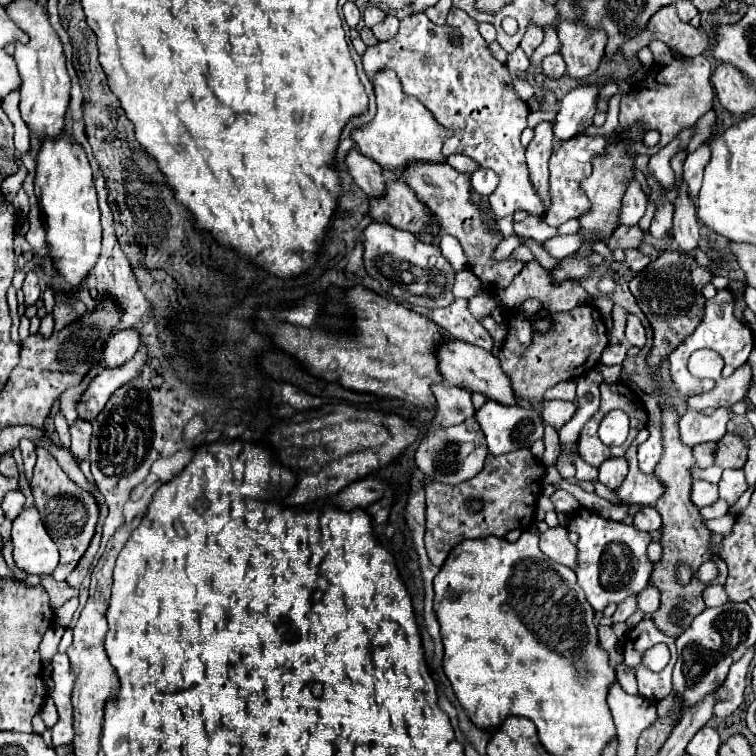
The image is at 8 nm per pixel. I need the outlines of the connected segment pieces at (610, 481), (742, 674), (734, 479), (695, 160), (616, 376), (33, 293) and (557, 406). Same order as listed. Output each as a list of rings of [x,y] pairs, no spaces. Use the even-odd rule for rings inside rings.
[[[608,458],[602,462],[598,470],[600,470],[598,478],[602,484],[606,484],[608,488],[617,488],[628,474],[628,462],[626,458]]]
[[[750,648],[736,664],[732,664],[728,678],[722,686],[716,688],[716,704],[714,704],[714,716],[726,718],[730,716],[740,704],[742,704],[742,696],[744,696],[744,678],[746,678],[746,670],[748,664],[754,656],[754,648]]]
[[[724,470],[718,488],[720,488],[720,498],[732,506],[748,490],[748,484],[744,480],[744,470]]]
[[[700,146],[696,152],[688,154],[688,158],[684,162],[684,182],[688,184],[688,196],[692,200],[696,200],[696,196],[698,196],[698,190],[702,184],[702,172],[704,172],[704,166],[708,164],[708,160],[710,160],[708,146]]]
[[[598,364],[600,366],[600,372],[602,372],[602,376],[604,376],[604,382],[608,382],[608,384],[614,384],[614,382],[620,382],[622,380],[622,376],[620,376],[620,372],[622,372],[622,368],[616,364],[616,366],[604,366],[604,364]]]
[[[34,268],[34,270],[30,270],[26,274],[22,290],[24,290],[24,296],[26,296],[26,304],[36,304],[38,302],[40,292],[42,292],[40,290],[40,282],[38,282],[38,268]]]
[[[552,400],[552,402],[546,402],[544,404],[542,416],[544,416],[544,422],[546,424],[550,424],[554,430],[560,430],[572,418],[574,412],[576,412],[576,406],[572,402]]]

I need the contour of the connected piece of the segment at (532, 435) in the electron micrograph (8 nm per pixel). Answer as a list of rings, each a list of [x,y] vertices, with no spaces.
[[[488,400],[476,412],[476,420],[478,420],[482,432],[486,434],[488,452],[494,454],[494,456],[512,452],[516,448],[530,448],[536,440],[544,438],[544,422],[542,422],[542,416],[532,406],[520,406],[520,404],[516,404],[516,406],[504,406],[504,404],[498,404],[496,400]]]

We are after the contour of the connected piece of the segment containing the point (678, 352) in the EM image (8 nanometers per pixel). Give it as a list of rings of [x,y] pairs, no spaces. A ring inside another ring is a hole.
[[[718,290],[714,298],[706,300],[704,304],[704,314],[702,314],[702,320],[700,324],[696,326],[696,330],[684,338],[676,348],[674,352],[668,356],[668,362],[670,362],[670,374],[674,378],[674,390],[678,390],[680,394],[684,396],[694,396],[694,394],[704,394],[704,392],[710,392],[716,382],[714,380],[700,380],[700,378],[694,378],[690,376],[688,372],[688,358],[692,352],[700,350],[700,348],[710,348],[710,350],[716,350],[722,358],[724,358],[724,370],[722,370],[722,378],[728,378],[736,368],[740,368],[746,360],[748,360],[748,354],[750,350],[754,348],[754,338],[752,338],[752,330],[734,318],[732,314],[734,310],[734,300],[732,300],[732,292],[730,290]]]

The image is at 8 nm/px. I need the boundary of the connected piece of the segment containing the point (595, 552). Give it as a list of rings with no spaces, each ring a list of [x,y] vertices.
[[[580,508],[572,514],[568,530],[574,530],[580,540],[576,544],[578,548],[578,586],[586,592],[586,600],[590,602],[590,606],[594,610],[604,610],[608,604],[620,604],[622,600],[630,598],[630,596],[638,596],[640,592],[644,592],[648,588],[650,582],[650,574],[652,574],[652,562],[648,560],[647,548],[652,542],[650,534],[638,530],[632,524],[624,524],[624,522],[616,522],[616,520],[606,520],[602,516],[598,516],[596,512],[590,512],[586,508]]]

